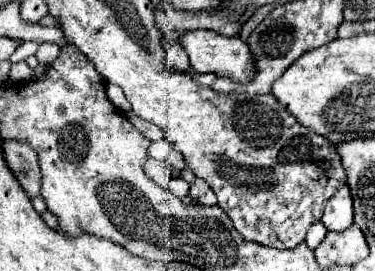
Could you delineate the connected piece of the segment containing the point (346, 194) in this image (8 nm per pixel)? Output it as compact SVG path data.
M347 184L331 196L331 200L325 206L325 214L321 220L327 226L327 230L335 230L335 232L341 232L353 224L351 188L347 188Z

